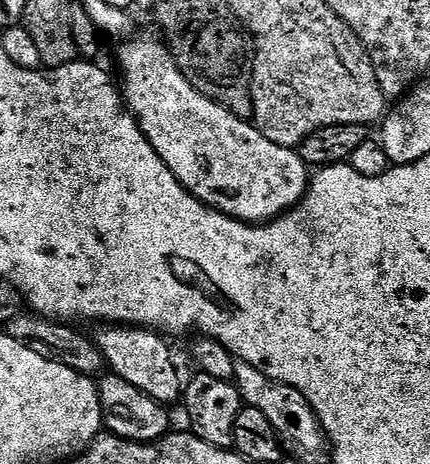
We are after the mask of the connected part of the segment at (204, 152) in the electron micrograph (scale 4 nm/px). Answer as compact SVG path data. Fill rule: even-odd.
M137 37L126 40L117 53L117 65L121 68L123 100L128 112L133 114L143 135L155 147L159 159L179 179L179 183L193 197L217 209L236 221L264 223L292 209L301 202L311 180L310 170L296 148L271 143L249 121L241 121L222 105L207 99L185 78L183 71L173 61L173 54L164 40L153 37Z

